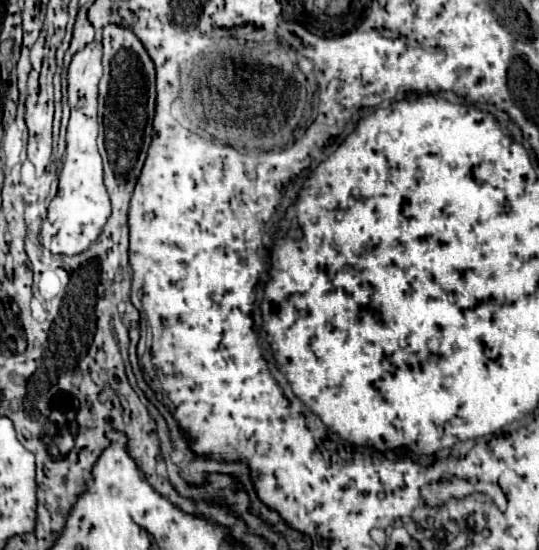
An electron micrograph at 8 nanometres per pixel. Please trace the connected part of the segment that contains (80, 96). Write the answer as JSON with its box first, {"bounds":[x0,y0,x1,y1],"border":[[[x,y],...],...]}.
{"bounds":[69,41,101,103],"border":[[[93,41],[77,51],[69,65],[69,103],[97,103],[97,83],[101,79],[101,43]]]}

